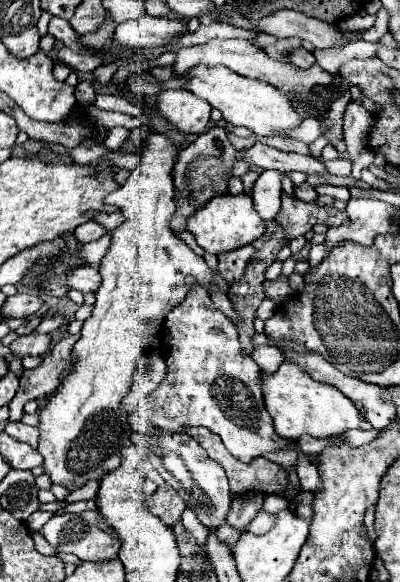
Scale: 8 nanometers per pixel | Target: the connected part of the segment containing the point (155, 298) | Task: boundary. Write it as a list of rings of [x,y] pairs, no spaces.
[[[149,134],[149,136],[147,136],[147,144],[149,144],[149,146],[147,146],[147,150],[145,150],[143,156],[141,156],[141,166],[139,166],[137,170],[131,172],[131,178],[127,180],[127,184],[121,186],[119,190],[115,190],[115,192],[111,192],[111,194],[105,196],[105,204],[117,206],[117,208],[121,210],[121,214],[125,216],[125,222],[123,222],[117,230],[111,232],[111,234],[113,234],[111,248],[107,250],[105,258],[101,260],[99,272],[101,272],[103,282],[101,282],[101,288],[99,288],[97,294],[95,294],[97,300],[95,300],[95,304],[93,304],[93,314],[91,314],[89,320],[83,322],[81,338],[77,340],[77,344],[75,344],[75,348],[73,348],[73,354],[77,356],[77,358],[75,358],[75,366],[73,366],[71,374],[65,376],[65,380],[63,380],[63,384],[57,388],[57,392],[47,400],[47,408],[43,408],[43,410],[39,412],[39,418],[41,418],[41,424],[39,424],[41,440],[39,440],[39,448],[37,448],[37,450],[39,450],[39,454],[41,454],[43,460],[45,460],[45,462],[43,462],[43,468],[45,468],[47,476],[49,476],[55,484],[61,484],[61,486],[65,486],[65,488],[69,488],[69,490],[77,490],[77,488],[81,488],[81,486],[83,486],[85,482],[89,482],[89,480],[99,480],[99,478],[103,478],[103,474],[107,474],[107,472],[111,472],[113,468],[117,468],[119,462],[121,462],[121,448],[131,444],[131,434],[133,434],[133,430],[131,430],[131,424],[129,424],[129,416],[121,412],[121,400],[129,394],[129,388],[131,388],[131,380],[133,380],[133,362],[135,362],[135,368],[137,368],[137,360],[139,360],[141,352],[143,352],[145,348],[149,348],[149,340],[151,340],[153,336],[157,336],[157,332],[159,332],[159,330],[153,330],[151,334],[147,334],[147,320],[149,320],[149,318],[155,318],[155,316],[165,318],[167,312],[171,312],[177,304],[183,302],[185,292],[187,292],[187,286],[185,286],[185,278],[187,278],[187,276],[197,278],[197,282],[199,282],[201,286],[205,286],[205,288],[207,288],[209,284],[213,284],[213,272],[209,270],[209,266],[205,264],[205,260],[203,260],[201,256],[197,256],[185,242],[181,242],[181,238],[175,236],[173,230],[169,228],[169,218],[171,218],[173,212],[175,212],[175,200],[173,200],[173,198],[175,198],[175,186],[173,186],[171,170],[173,170],[173,166],[175,166],[175,160],[173,160],[173,158],[175,158],[175,154],[177,154],[177,148],[175,148],[175,146],[171,144],[171,140],[169,140],[167,136],[163,136],[163,134]]]

